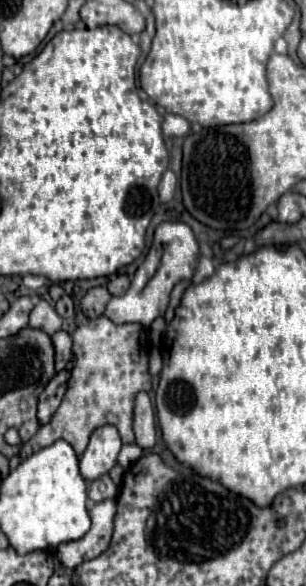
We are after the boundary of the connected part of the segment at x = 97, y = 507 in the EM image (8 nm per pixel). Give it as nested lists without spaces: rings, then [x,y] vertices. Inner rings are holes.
[[[107,499],[107,501],[95,503],[89,509],[89,515],[91,515],[91,529],[87,531],[87,535],[77,541],[61,543],[57,547],[57,559],[61,561],[63,567],[73,569],[81,565],[83,561],[101,555],[107,549],[111,541],[111,533],[113,533],[115,501]]]

